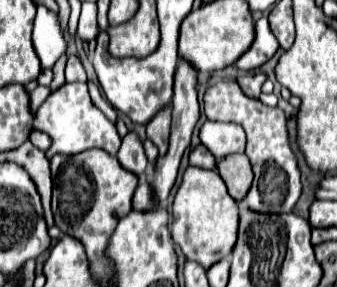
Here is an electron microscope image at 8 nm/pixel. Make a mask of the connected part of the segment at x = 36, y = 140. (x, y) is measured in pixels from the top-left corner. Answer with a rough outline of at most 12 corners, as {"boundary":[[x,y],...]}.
{"boundary":[[32,131],[32,141],[40,151],[48,151],[52,137]]}

